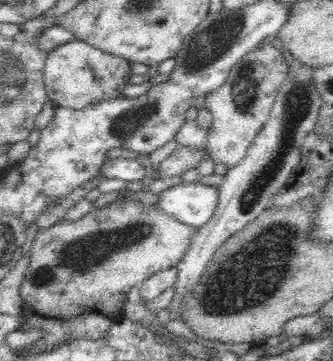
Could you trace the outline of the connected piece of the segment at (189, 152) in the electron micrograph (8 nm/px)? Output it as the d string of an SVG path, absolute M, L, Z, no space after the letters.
M180 145L170 156L162 160L158 171L153 173L154 182L166 178L181 176L191 168L198 168L200 160L209 156L206 149L188 149Z

